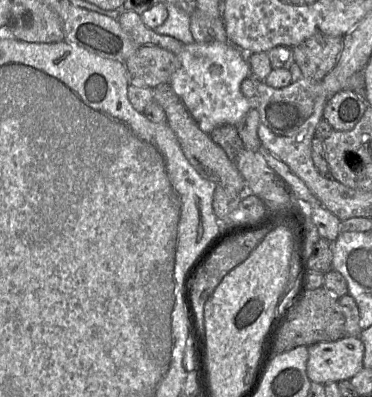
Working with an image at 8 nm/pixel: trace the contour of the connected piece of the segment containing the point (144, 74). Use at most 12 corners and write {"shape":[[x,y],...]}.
{"shape":[[139,46],[124,65],[131,83],[169,84],[180,61],[169,50]]}

